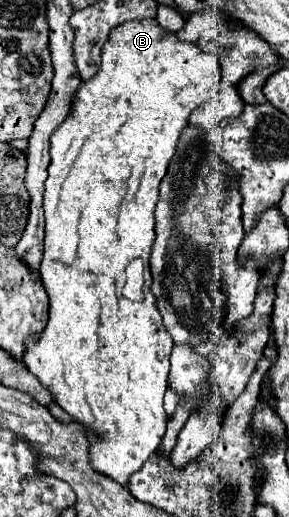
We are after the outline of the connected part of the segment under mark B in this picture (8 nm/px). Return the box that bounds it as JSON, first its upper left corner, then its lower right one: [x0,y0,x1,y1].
[23,19,221,485]

